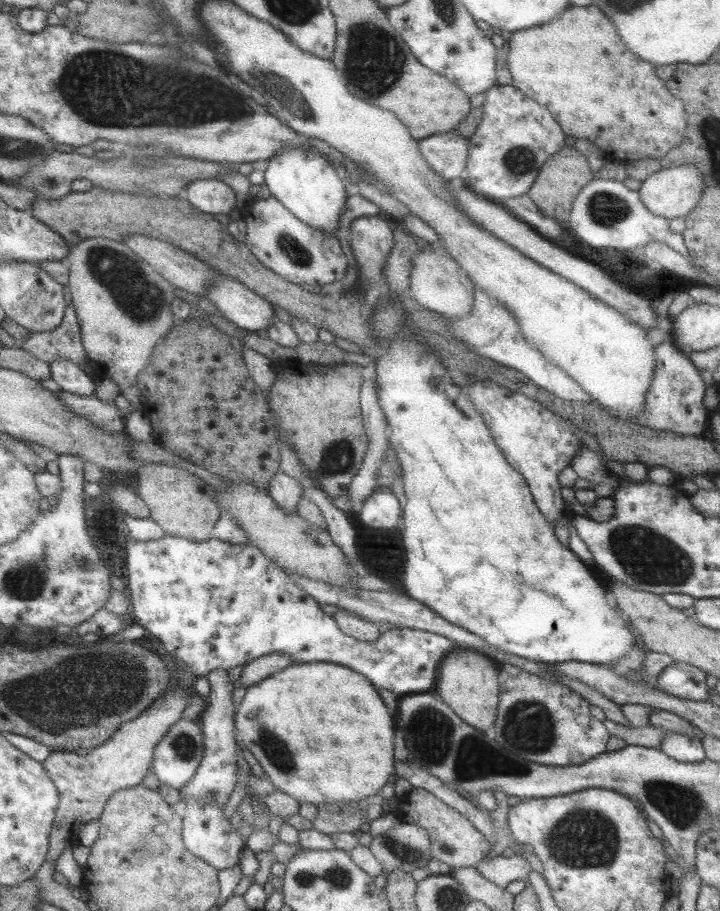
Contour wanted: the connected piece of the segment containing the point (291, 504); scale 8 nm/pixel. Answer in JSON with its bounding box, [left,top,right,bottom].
[266,471,302,513]

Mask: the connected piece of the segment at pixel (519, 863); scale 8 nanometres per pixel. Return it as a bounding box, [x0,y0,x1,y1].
[475,854,532,888]

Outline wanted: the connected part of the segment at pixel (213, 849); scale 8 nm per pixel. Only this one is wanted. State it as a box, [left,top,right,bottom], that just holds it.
[182,798,245,870]

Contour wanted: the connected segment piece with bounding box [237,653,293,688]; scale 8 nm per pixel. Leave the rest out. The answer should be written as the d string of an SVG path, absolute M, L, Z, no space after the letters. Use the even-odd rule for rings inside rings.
M283 653L264 654L245 664L237 684L244 688L252 686L268 678L271 674L287 668L291 662L293 662L291 657Z

